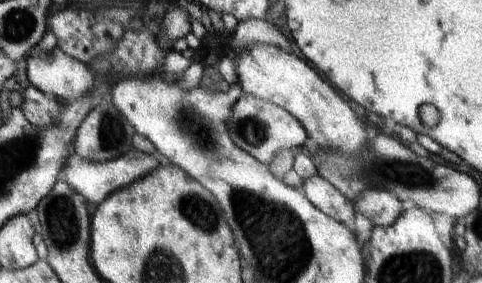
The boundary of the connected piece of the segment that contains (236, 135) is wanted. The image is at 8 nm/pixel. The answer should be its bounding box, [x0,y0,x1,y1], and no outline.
[226,93,309,166]

